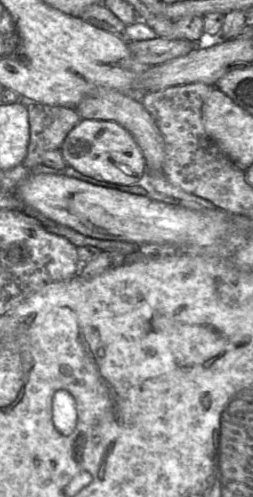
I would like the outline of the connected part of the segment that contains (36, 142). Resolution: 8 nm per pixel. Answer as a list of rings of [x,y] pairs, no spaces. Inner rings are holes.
[[[31,102],[28,108],[30,137],[23,165],[30,171],[41,164],[43,153],[59,150],[67,134],[82,119],[75,108]]]

